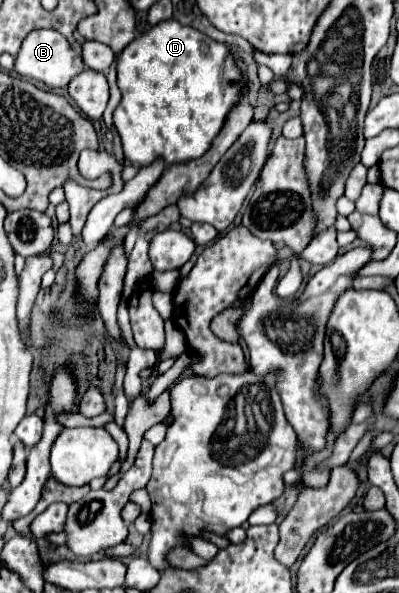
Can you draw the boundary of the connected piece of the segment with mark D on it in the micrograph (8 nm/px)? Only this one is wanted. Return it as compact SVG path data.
M174 18L142 32L118 58L118 88L122 100L114 112L114 124L122 138L124 156L140 166L148 166L148 162L154 162L158 156L164 158L166 164L200 158L208 150L212 138L220 132L228 110L238 102L240 86L242 74L226 44L204 36L192 26L182 26Z

